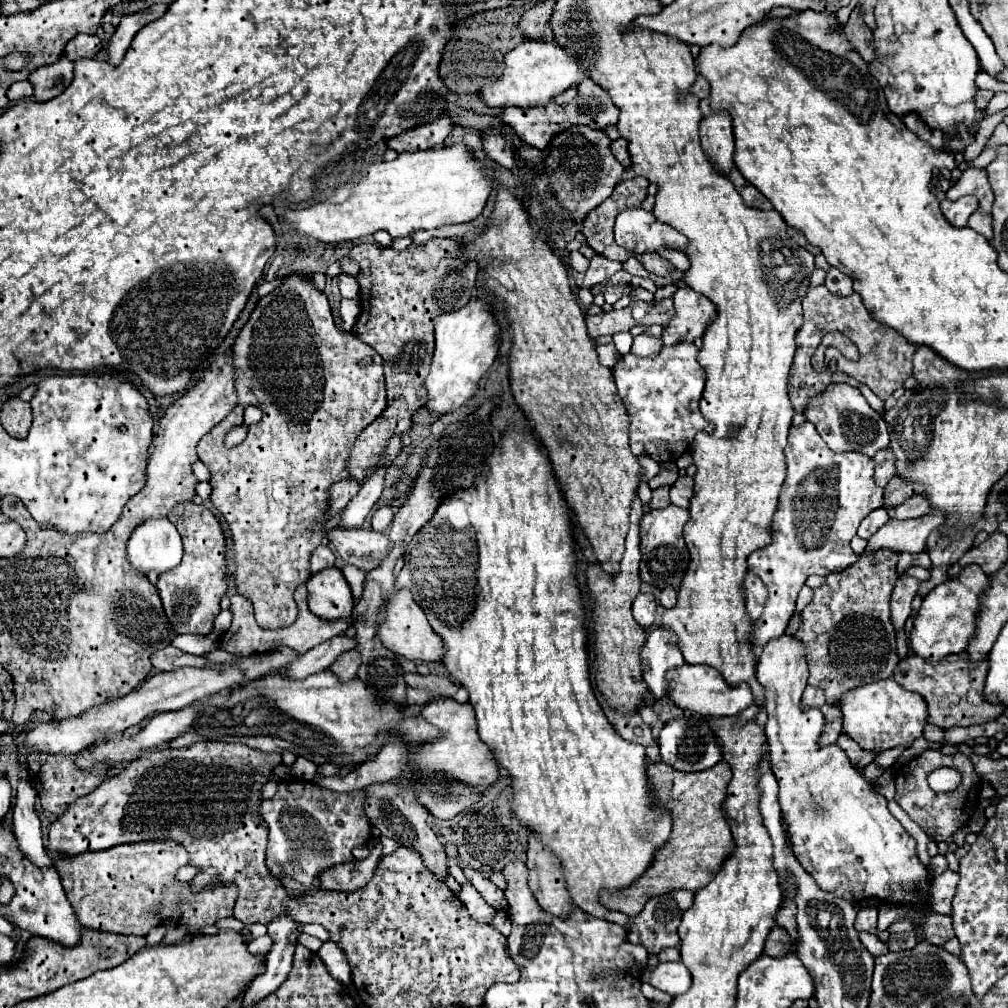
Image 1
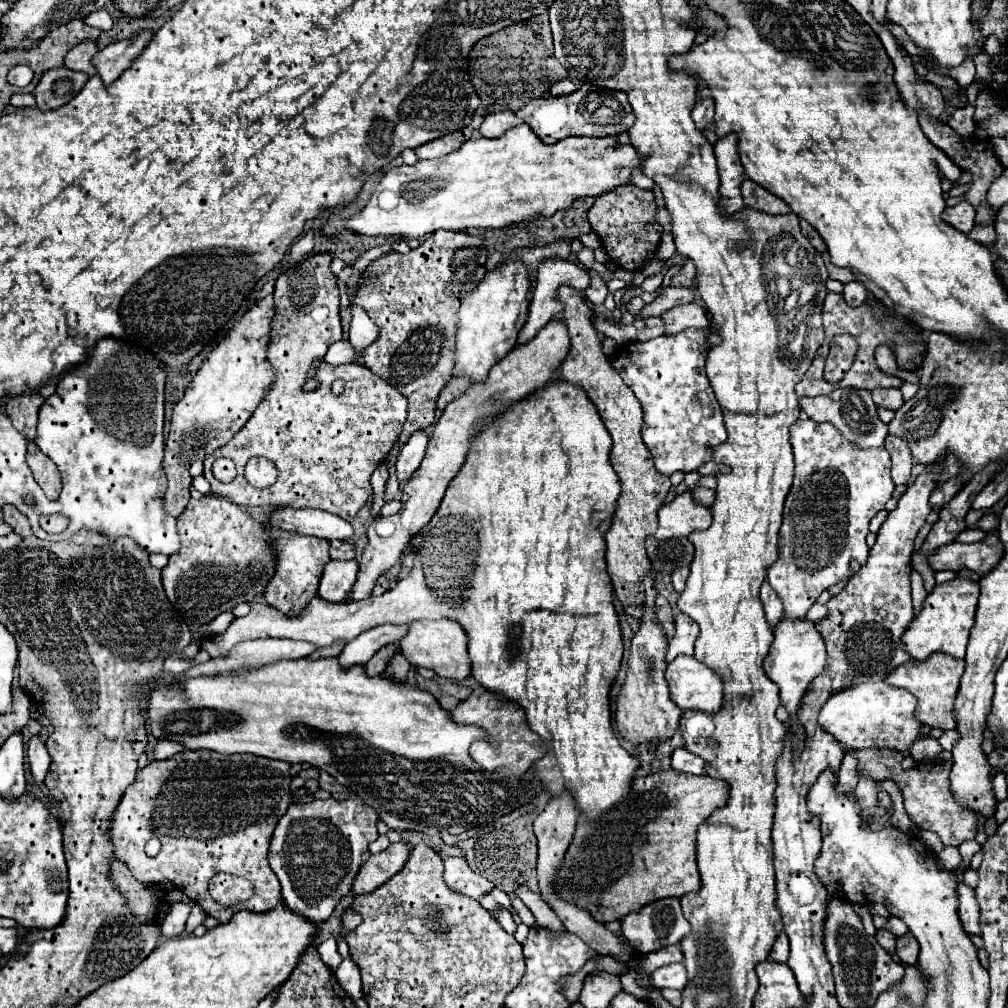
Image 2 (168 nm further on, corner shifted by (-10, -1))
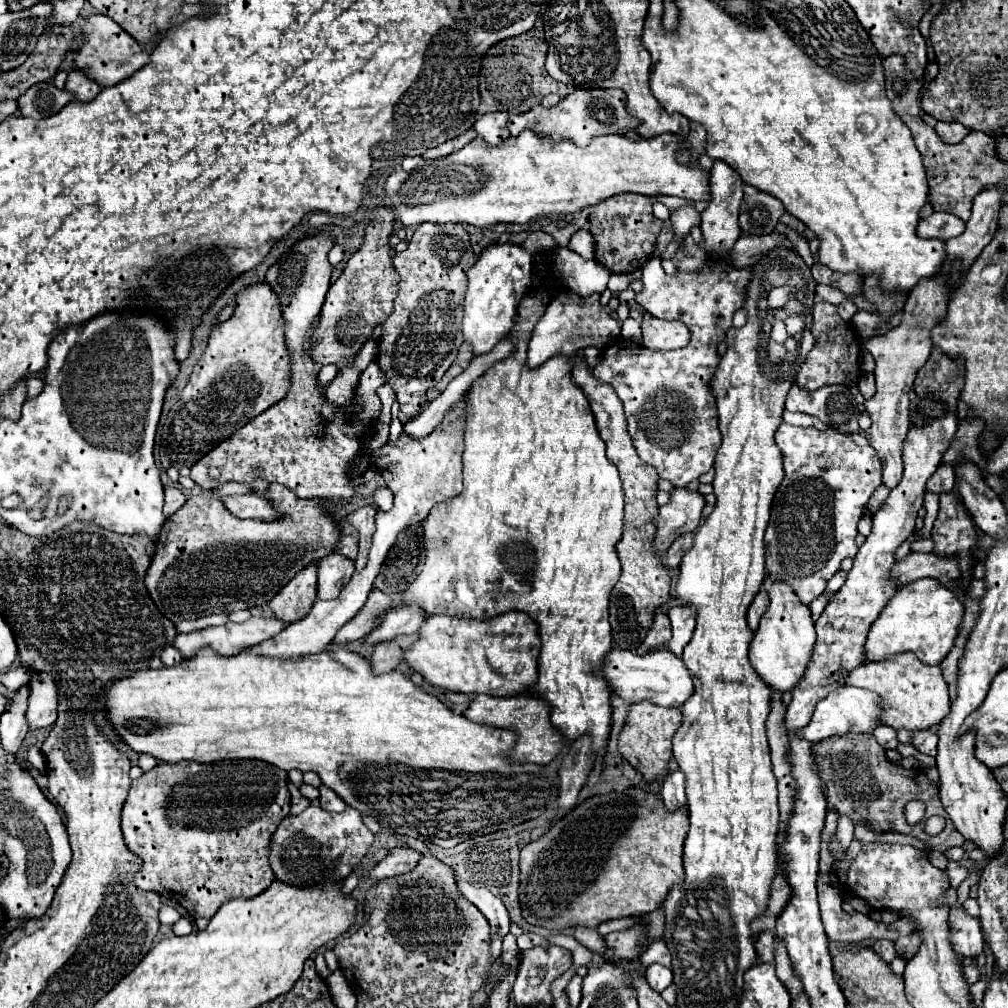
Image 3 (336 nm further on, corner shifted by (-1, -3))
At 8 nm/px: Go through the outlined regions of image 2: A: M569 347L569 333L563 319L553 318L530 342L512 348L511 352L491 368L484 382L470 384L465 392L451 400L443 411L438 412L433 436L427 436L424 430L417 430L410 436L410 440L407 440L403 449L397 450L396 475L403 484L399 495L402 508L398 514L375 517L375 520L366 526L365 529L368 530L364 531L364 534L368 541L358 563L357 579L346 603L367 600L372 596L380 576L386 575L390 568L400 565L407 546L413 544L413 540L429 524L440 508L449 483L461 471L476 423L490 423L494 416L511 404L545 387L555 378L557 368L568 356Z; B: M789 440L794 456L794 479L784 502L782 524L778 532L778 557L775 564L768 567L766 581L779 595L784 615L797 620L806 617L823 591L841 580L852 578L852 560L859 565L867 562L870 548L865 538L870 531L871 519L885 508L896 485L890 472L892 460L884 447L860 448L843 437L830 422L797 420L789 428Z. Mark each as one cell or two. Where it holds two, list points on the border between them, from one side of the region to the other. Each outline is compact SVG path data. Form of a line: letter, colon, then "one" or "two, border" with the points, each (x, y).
A: two, border (430, 437), (424, 456), (418, 466), (402, 483)
B: one

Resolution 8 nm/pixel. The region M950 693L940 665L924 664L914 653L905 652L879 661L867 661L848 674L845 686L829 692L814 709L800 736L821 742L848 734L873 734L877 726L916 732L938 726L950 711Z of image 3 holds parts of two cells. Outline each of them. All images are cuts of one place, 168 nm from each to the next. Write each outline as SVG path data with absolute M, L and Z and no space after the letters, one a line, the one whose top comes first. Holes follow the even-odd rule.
M911 652L879 661L867 661L848 674L845 685L878 694L883 705L880 721L894 731L929 730L932 726L938 726L950 711L950 693L941 666L924 664Z
M853 685L840 686L818 702L810 722L802 729L800 736L808 742L817 744L817 742L830 737L841 737L848 734L873 734L877 726L883 725L883 722L880 721L882 711L882 699L878 694Z

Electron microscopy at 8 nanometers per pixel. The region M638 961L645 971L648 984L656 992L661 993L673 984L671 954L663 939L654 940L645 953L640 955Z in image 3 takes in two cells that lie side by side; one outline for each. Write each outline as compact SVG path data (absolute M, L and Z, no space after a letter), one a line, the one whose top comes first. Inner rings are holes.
M663 939L654 940L654 943L650 944L648 949L645 950L645 953L640 955L638 961L642 965L643 970L648 969L654 963L671 967L671 954Z
M651 964L645 969L646 980L650 987L656 992L661 993L664 989L673 984L673 972L671 967L662 966L662 964Z

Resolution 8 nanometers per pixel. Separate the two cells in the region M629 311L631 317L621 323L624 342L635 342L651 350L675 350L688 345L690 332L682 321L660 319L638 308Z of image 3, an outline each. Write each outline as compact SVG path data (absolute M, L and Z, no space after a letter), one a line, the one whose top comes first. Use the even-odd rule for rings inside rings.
M638 308L629 309L630 316L640 323L642 342L651 350L675 350L685 348L690 341L689 328L678 320L657 318L653 313Z
M632 317L625 320L624 323L621 323L621 339L623 339L624 342L631 341L641 345L642 331L640 323Z

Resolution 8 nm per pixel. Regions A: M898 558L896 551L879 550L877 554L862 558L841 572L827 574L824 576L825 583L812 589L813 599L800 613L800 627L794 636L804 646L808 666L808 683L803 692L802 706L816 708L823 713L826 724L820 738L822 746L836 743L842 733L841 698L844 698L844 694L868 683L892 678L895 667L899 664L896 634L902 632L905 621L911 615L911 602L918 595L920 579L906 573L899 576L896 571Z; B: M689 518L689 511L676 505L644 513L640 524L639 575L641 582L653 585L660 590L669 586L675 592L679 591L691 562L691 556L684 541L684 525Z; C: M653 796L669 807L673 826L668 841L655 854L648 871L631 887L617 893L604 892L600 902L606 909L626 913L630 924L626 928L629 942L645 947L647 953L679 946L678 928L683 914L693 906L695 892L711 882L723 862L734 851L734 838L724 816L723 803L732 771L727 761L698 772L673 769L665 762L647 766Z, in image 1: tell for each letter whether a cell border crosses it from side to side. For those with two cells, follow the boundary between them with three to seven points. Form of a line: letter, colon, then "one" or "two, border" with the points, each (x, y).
A: two, border (898, 575), (889, 599), (889, 621), (896, 633)
B: one
C: two, border (693, 892), (690, 889), (677, 888), (653, 896), (635, 916), (630, 918)

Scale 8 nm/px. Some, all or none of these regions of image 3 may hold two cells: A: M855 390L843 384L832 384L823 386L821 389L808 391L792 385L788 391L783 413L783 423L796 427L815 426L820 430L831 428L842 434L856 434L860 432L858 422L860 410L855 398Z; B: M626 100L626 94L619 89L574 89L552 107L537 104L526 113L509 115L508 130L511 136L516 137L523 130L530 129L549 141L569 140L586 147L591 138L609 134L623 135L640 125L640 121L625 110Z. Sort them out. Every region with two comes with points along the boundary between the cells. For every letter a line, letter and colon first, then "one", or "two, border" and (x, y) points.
A: two, border (785, 410), (800, 411), (815, 416), (827, 427)
B: one

